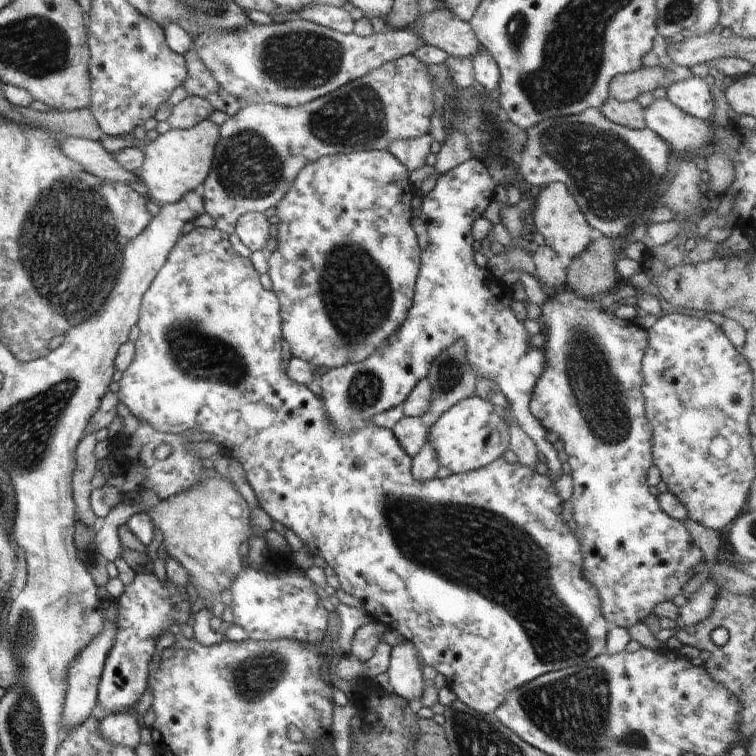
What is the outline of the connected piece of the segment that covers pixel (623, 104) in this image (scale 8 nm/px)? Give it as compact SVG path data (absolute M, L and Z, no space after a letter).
M612 97L599 108L599 111L608 118L609 121L631 128L646 128L644 118L644 108L638 101L617 101Z

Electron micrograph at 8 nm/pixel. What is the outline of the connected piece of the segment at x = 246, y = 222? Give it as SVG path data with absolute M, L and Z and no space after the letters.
M246 213L237 220L234 233L252 252L264 250L271 238L270 225L264 213Z

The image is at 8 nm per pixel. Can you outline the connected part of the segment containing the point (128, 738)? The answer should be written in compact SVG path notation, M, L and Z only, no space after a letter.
M126 711L101 715L99 722L99 731L107 741L133 749L140 744L142 727L140 718Z

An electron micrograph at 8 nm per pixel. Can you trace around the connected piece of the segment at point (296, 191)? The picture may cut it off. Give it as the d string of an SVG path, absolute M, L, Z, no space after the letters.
M356 151L320 157L304 166L294 179L290 190L276 206L276 215L282 220L278 225L278 247L267 254L268 276L272 280L272 292L279 300L283 339L288 342L292 357L298 357L311 364L312 368L328 366L335 369L367 359L379 346L389 341L405 321L413 303L415 282L418 278L421 249L416 233L412 229L412 199L418 193L408 179L408 170L388 151Z

